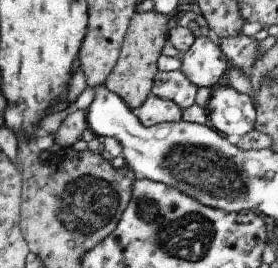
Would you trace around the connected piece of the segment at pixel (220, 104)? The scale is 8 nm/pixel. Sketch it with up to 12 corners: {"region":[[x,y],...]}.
{"region":[[225,80],[205,110],[225,136],[254,129],[254,102]]}

